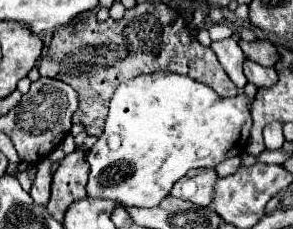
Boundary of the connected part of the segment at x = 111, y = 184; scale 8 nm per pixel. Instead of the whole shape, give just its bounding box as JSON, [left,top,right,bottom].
[87,71,253,207]

